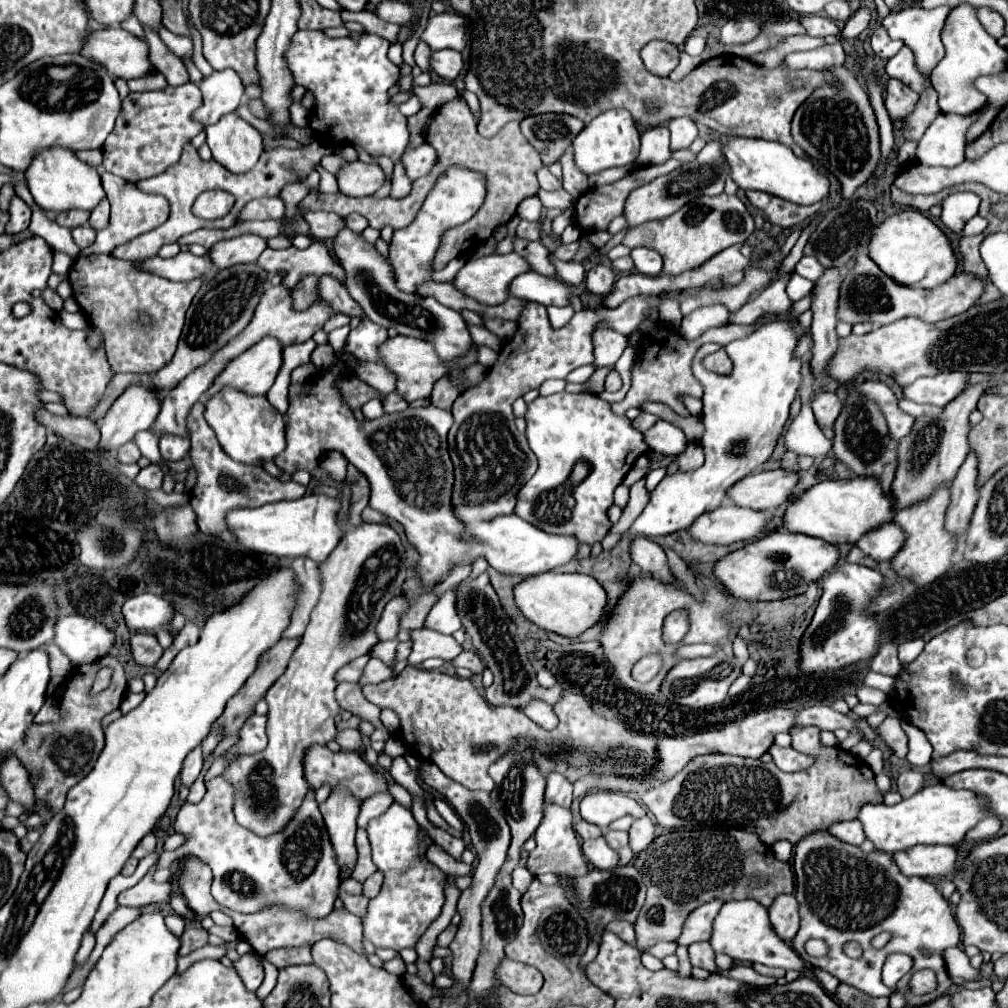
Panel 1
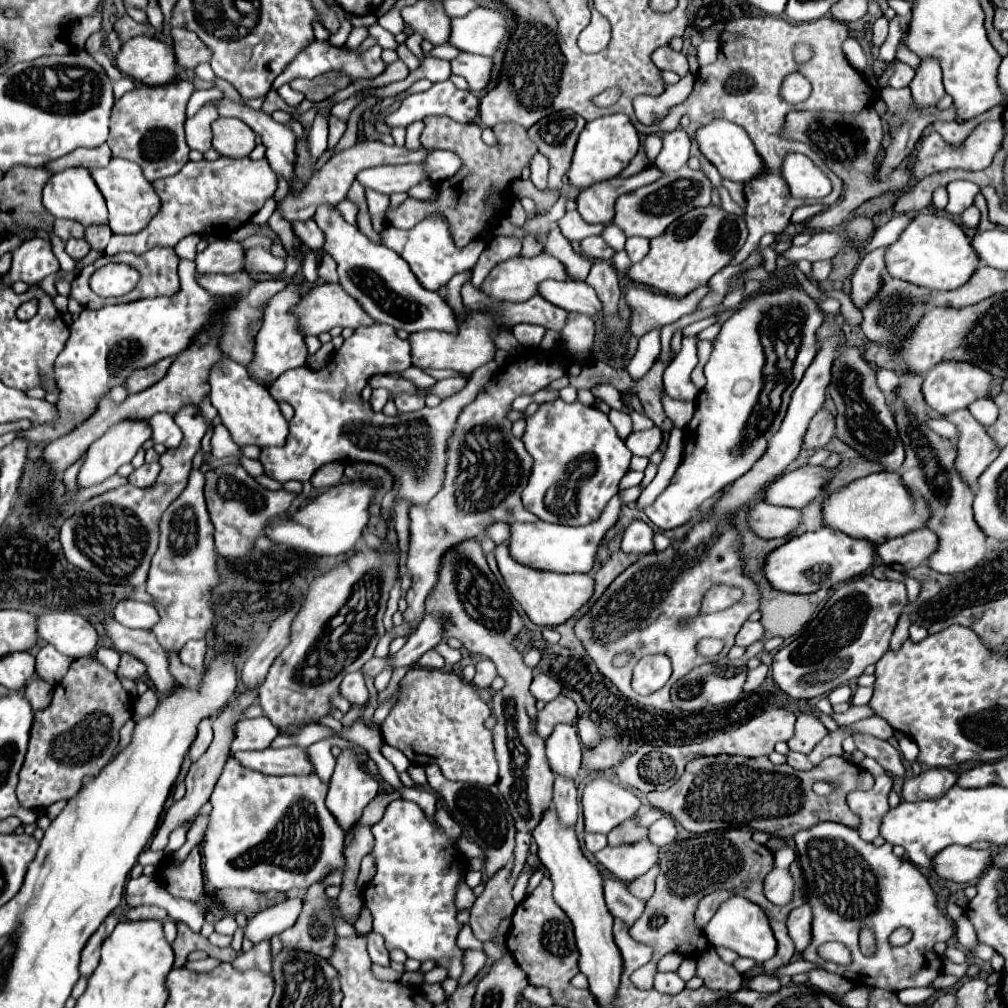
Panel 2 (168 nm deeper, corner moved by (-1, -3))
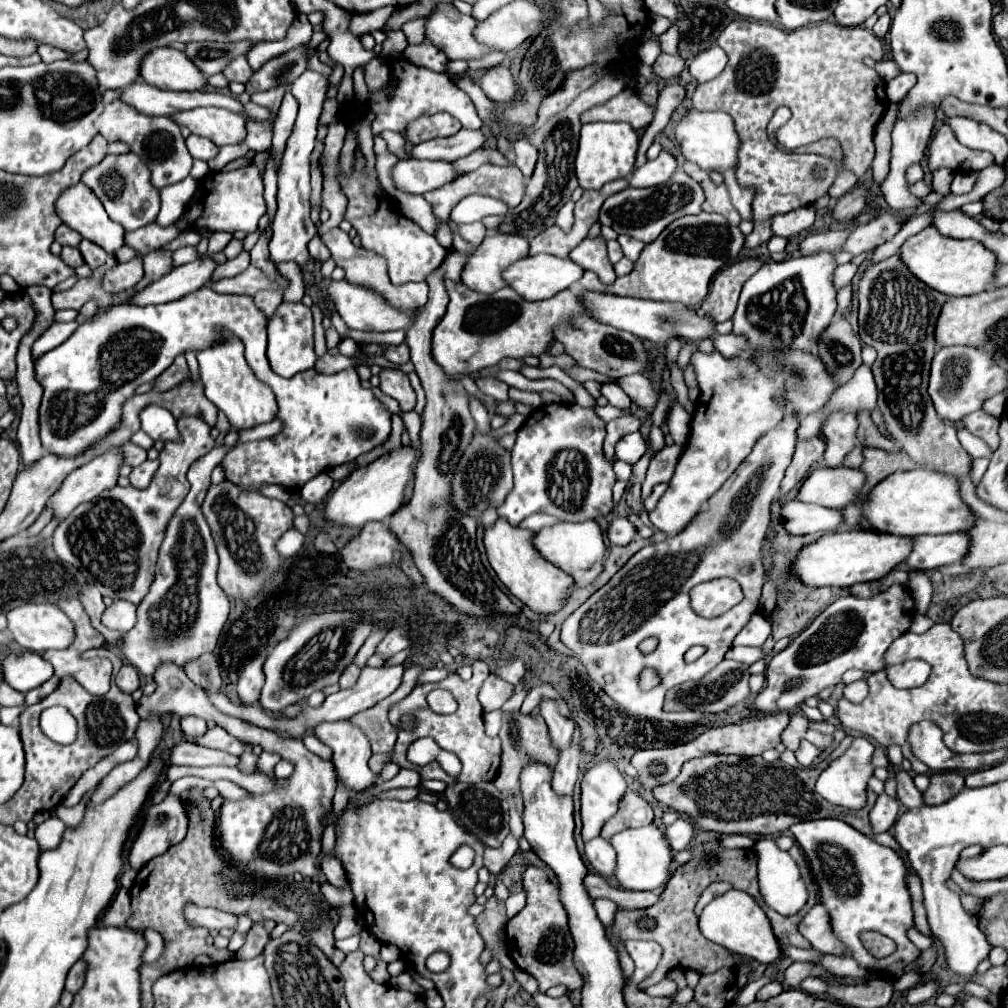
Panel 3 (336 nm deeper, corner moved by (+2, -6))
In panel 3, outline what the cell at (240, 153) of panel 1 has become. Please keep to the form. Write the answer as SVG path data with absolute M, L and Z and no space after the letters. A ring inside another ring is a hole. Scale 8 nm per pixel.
M200 106L194 110L170 114L170 118L180 126L190 128L192 134L210 138L216 146L240 144L244 140L244 124L246 124L244 116L224 108Z

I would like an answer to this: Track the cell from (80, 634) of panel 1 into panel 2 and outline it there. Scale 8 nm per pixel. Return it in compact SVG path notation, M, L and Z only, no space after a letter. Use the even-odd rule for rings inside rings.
M53 611L39 617L39 637L67 657L89 657L99 641L97 629L81 615Z

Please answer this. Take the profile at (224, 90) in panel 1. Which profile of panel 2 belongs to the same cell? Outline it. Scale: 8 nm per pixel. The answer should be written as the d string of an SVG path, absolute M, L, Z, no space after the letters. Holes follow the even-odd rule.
M207 101L193 117L185 121L187 145L201 153L209 151L211 149L211 123L217 119L219 119L219 111L215 107L215 101Z

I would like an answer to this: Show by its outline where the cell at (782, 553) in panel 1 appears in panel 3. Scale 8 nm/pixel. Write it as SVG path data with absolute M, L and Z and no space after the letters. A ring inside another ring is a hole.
M850 530L850 532L832 532L824 534L814 544L808 544L800 550L794 574L808 586L838 586L850 588L860 582L880 580L900 566L912 552L912 538L894 536L876 530Z

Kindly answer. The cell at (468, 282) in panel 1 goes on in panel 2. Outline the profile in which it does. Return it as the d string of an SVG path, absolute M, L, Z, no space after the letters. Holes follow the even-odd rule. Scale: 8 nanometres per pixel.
M547 253L537 255L537 257L511 257L507 261L497 263L491 273L485 277L485 281L481 283L481 291L485 295L489 295L495 301L511 301L511 303L519 303L519 301L527 301L531 295L537 293L537 285L545 279L557 279L557 281L565 281L569 279L563 263Z

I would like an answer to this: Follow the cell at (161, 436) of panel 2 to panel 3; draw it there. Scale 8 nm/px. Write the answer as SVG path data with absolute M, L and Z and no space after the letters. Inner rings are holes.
M150 404L140 412L140 422L142 430L152 438L152 440L180 440L178 428L176 428L176 418L162 406Z

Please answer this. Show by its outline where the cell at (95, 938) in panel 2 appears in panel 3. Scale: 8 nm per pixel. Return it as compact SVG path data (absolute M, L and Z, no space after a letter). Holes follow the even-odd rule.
M78 960L78 962L70 968L70 972L68 972L66 990L72 992L72 994L76 994L76 992L82 988L82 984L84 984L84 974L86 974L86 964L84 964L82 960Z

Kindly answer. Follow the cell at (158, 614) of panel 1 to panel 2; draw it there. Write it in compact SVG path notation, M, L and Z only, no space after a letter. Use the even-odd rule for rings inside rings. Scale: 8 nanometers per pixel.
M127 599L113 609L113 617L131 629L151 629L159 621L159 613L151 603Z

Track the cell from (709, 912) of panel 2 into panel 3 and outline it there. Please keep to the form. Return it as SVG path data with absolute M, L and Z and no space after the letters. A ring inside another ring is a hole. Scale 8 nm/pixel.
M712 882L712 884L702 892L702 896L700 896L698 904L696 904L696 914L700 914L702 908L704 908L712 898L716 898L716 896L720 896L720 894L724 894L724 892L728 892L730 888L732 888L730 882Z

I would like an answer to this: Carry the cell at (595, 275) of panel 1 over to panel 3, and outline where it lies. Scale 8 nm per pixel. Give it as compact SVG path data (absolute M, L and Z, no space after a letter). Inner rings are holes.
M602 236L596 238L584 238L572 252L570 258L574 262L578 262L580 266L584 266L586 270L592 270L600 276L600 280L604 284L612 284L616 280L614 268L608 260L608 252L606 252L606 240Z

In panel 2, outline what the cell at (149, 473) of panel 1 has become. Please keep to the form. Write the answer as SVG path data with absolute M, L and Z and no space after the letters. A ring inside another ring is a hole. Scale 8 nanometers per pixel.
M145 463L143 467L135 469L131 475L129 475L129 481L133 481L135 487L151 487L155 483L159 475L159 463Z

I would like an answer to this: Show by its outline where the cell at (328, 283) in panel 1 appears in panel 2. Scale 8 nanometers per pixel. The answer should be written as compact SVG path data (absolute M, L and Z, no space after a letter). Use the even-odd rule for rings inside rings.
M323 255L319 269L317 269L317 275L319 275L319 281L323 281L323 283L339 283L337 265L329 255Z

